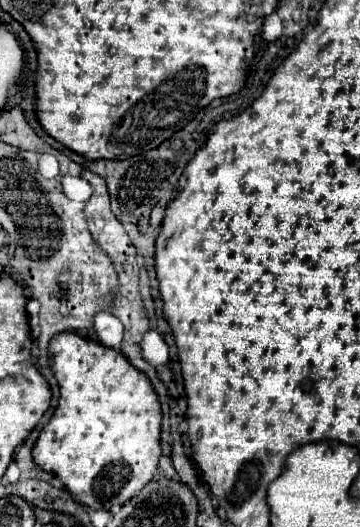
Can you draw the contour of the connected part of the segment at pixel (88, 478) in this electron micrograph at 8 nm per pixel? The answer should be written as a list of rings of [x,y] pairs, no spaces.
[[[62,332],[54,336],[50,342],[50,354],[54,358],[52,370],[60,384],[60,400],[50,422],[42,428],[36,440],[36,448],[32,450],[34,462],[60,476],[68,492],[80,504],[94,510],[122,506],[158,474],[162,456],[162,408],[152,380],[138,368],[132,368],[132,364],[124,360],[122,352],[96,340],[82,338],[76,332]]]

